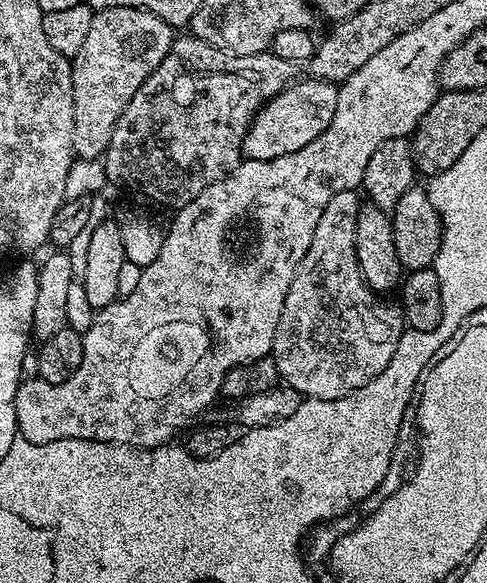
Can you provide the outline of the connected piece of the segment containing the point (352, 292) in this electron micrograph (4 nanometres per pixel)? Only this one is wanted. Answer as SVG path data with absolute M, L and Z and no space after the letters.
M356 192L334 194L334 198L330 198L326 210L322 210L322 218L318 218L318 230L314 230L310 250L306 250L306 258L302 258L294 274L294 282L290 282L290 294L286 294L286 302L282 306L271 359L276 362L281 381L304 398L337 400L366 386L378 378L386 366L390 366L390 358L394 358L394 350L398 350L398 342L406 330L403 311L397 305L395 308L387 304L384 301L387 299L373 292L360 273L354 230L361 203L361 197Z

